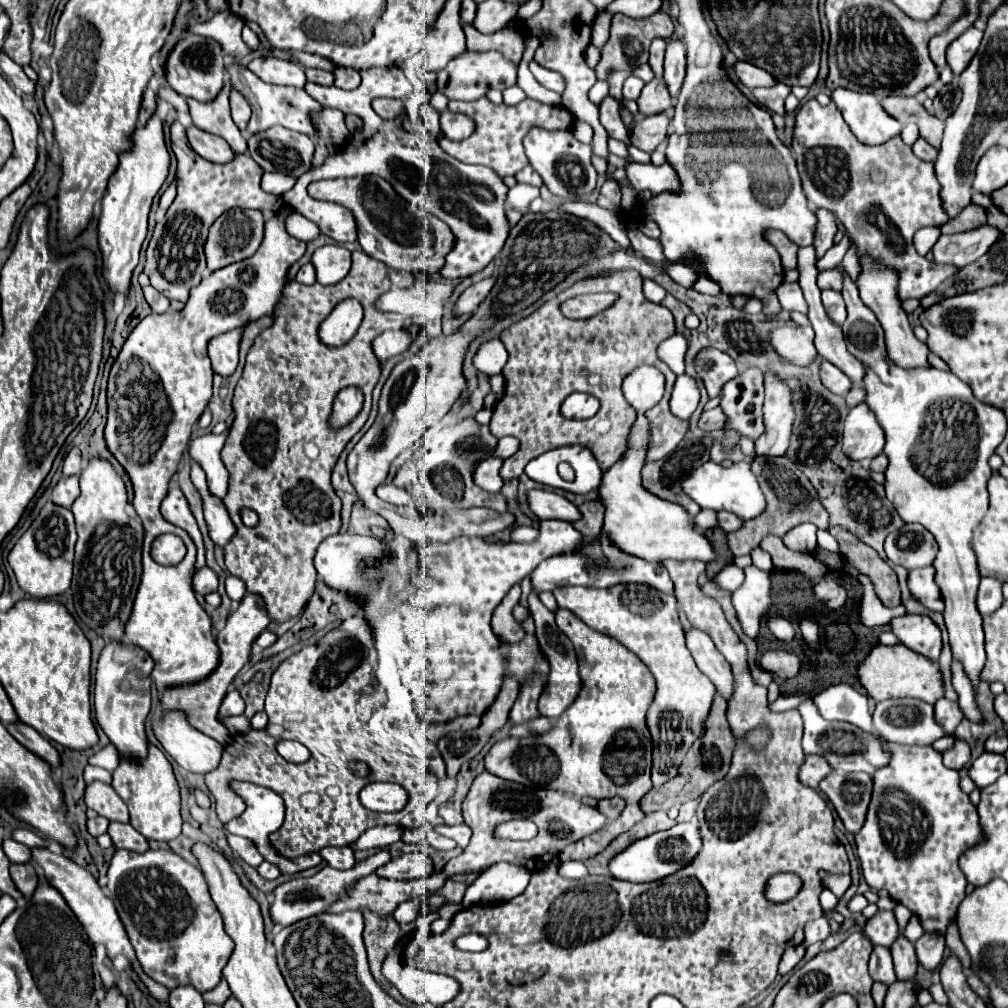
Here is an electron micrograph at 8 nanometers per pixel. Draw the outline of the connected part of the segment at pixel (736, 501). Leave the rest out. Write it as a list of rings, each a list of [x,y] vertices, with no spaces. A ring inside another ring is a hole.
[[[705,462],[697,470],[693,470],[693,480],[685,480],[681,486],[683,486],[683,492],[689,498],[693,498],[701,508],[727,510],[727,512],[733,512],[735,516],[743,518],[743,520],[755,518],[765,510],[763,492],[759,488],[753,472],[749,470],[747,462],[737,462],[729,468],[715,464],[715,462]]]

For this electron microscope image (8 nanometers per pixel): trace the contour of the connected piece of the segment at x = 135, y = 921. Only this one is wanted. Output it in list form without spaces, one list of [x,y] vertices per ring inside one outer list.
[[[117,850],[107,870],[107,894],[111,896],[121,922],[129,934],[129,940],[137,952],[137,958],[143,970],[167,986],[169,990],[179,986],[193,986],[195,990],[209,992],[223,980],[223,968],[233,952],[233,940],[227,936],[223,928],[223,918],[209,898],[207,882],[199,868],[183,860],[171,850],[147,850],[143,854]]]

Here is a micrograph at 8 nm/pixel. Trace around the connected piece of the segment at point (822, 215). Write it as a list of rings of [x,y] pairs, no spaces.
[[[817,210],[815,214],[817,214],[817,220],[819,220],[819,222],[817,222],[813,246],[815,246],[817,258],[821,258],[821,256],[835,244],[833,238],[835,238],[835,232],[837,232],[837,220],[835,220],[835,216],[833,216],[831,212],[827,212],[827,210]]]

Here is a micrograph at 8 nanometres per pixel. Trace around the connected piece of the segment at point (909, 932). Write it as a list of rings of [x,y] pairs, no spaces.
[[[911,914],[909,924],[905,926],[903,934],[905,934],[905,938],[907,938],[907,940],[911,940],[911,942],[915,942],[915,940],[919,940],[919,938],[921,938],[921,934],[923,934],[923,926],[921,926],[921,920],[919,920],[919,916],[917,916],[917,914]]]

